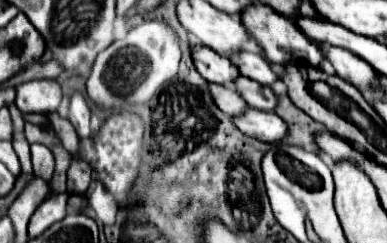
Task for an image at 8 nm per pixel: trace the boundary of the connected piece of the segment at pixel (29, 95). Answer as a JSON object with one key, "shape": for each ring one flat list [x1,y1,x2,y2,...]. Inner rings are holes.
{"shape":[[32,80,16,86,16,106,22,114,52,114,62,100,56,80]]}

